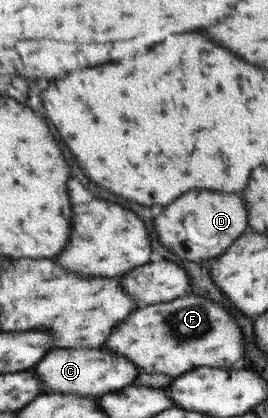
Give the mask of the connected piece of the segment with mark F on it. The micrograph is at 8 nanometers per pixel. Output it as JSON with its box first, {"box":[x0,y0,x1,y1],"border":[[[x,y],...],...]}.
{"box":[102,295,246,377],"border":[[[190,295],[134,309],[120,325],[116,325],[102,347],[130,358],[140,373],[176,377],[196,368],[230,370],[239,367],[246,353],[244,341],[234,311],[230,317],[230,309],[226,309],[224,303]]]}

